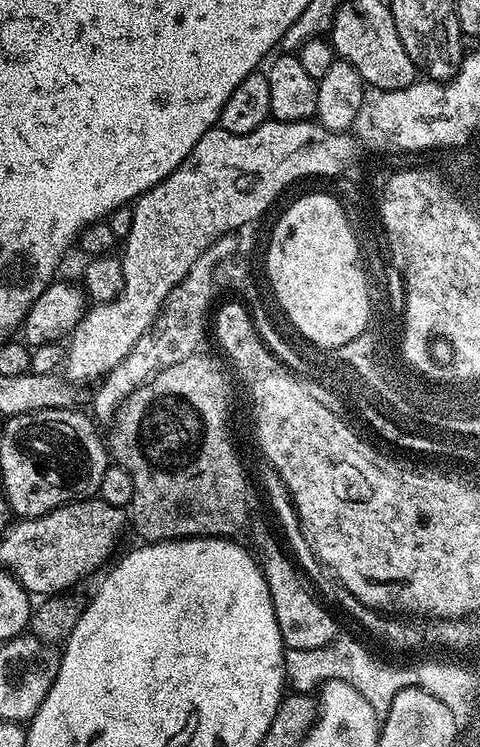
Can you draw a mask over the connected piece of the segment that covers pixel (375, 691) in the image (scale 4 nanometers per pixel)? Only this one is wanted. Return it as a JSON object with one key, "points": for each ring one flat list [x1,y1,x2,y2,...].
{"points":[[337,638,332,643,315,648,314,650,287,649,284,653,284,674,286,684,293,693,308,694,319,689,327,680,341,680,358,690,362,698,370,704,377,714,383,714,390,710,390,702,394,702,394,694,398,694,404,688,415,688,412,680,411,666,395,668,384,660,379,660,368,648,363,648,356,640,343,640]]}

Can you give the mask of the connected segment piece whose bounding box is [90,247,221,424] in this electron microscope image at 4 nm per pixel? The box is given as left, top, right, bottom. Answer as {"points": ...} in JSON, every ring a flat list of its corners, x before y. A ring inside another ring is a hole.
{"points":[[207,248,198,256,197,261,190,266,186,277,163,300,159,314,151,328,138,338,134,348,126,357,122,358,112,371,108,372,97,385,98,390,92,400,91,413,93,417,104,424,109,423,115,416,118,406,140,384,144,384,150,377,155,376,166,366,177,362,184,362,187,358,205,355,208,349,208,314,206,310,212,302,216,287,213,282,213,270,220,263,218,256],[207,336,207,338,206,338],[102,421,102,422,101,422]]}

